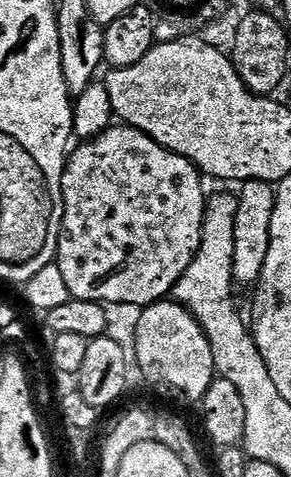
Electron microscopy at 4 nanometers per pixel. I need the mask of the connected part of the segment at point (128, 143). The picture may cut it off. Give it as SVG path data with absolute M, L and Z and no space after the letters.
M111 126L94 139L87 139L78 145L80 145L78 149L75 147L69 153L66 169L62 175L64 218L62 219L62 229L58 239L58 255L56 257L61 277L64 278L64 284L67 286L67 290L70 291L71 297L75 300L87 300L90 303L100 305L131 303L141 308L145 308L148 304L157 304L159 300L167 299L173 293L176 282L180 282L184 270L188 270L188 266L192 266L192 262L196 259L200 250L202 231L206 221L206 201L208 199L208 191L206 192L205 186L202 185L202 182L204 182L202 172L188 158L158 145L152 137L146 136L141 130L127 126Z

